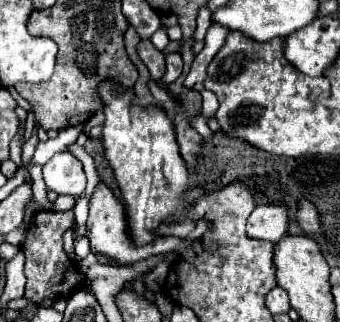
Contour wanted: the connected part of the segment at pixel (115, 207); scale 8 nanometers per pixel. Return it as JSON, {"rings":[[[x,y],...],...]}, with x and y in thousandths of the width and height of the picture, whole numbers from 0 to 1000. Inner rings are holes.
{"rings":[[[291,568],[268,624],[262,624],[262,680],[256,680],[256,736],[268,755],[268,780],[285,792],[291,817],[303,823],[379,823],[450,792],[474,792],[474,780],[462,780],[462,755],[444,748],[432,761],[397,761],[385,730],[379,730],[379,705],[374,705],[374,680],[368,680],[368,643],[338,618],[332,593],[309,575]]]}

